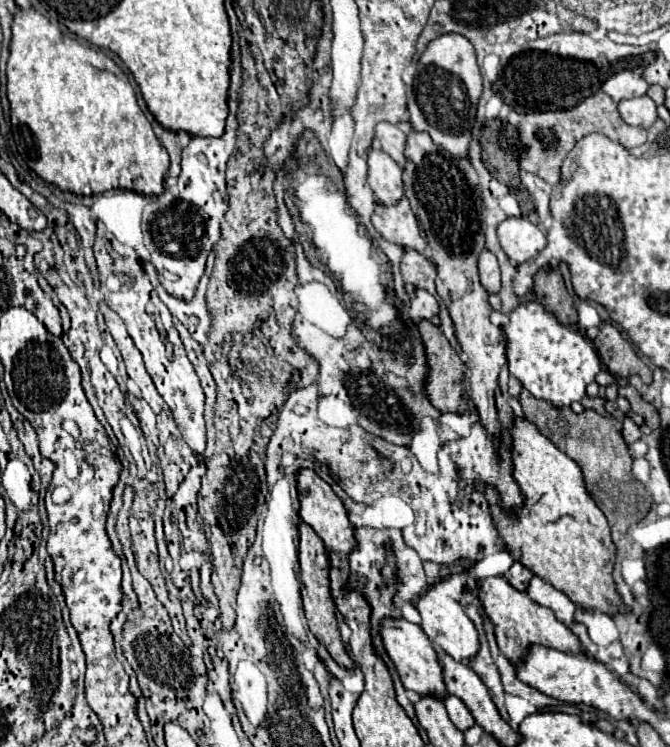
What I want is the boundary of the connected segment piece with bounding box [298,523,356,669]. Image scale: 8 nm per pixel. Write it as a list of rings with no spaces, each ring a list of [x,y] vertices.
[[[304,523],[299,525],[298,561],[302,583],[301,597],[310,631],[316,635],[320,645],[324,645],[328,649],[328,653],[332,655],[332,659],[338,665],[342,665],[346,669],[356,669],[356,663],[348,655],[346,643],[342,641],[342,635],[340,635],[338,617],[336,617],[336,603],[334,603],[334,597],[330,593],[330,561],[326,557],[326,549],[324,549],[320,537],[314,533],[314,529],[304,525]]]

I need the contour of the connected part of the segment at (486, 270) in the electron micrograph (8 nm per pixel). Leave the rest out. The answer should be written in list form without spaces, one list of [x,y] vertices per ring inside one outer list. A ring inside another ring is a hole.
[[[484,251],[478,259],[478,271],[480,281],[488,293],[500,293],[500,267],[496,261],[496,255],[490,251]]]

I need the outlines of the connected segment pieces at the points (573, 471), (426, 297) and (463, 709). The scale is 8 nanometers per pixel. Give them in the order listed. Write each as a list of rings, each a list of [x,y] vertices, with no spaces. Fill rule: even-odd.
[[[514,419],[512,425],[512,437],[514,437],[514,477],[520,483],[526,505],[518,513],[516,519],[506,519],[502,515],[500,505],[496,503],[498,495],[494,489],[486,489],[486,497],[490,501],[490,509],[494,515],[494,521],[498,525],[498,531],[502,533],[502,539],[506,541],[508,551],[516,561],[520,561],[524,567],[528,567],[534,575],[548,581],[552,587],[562,591],[576,607],[580,609],[592,609],[604,615],[616,615],[620,611],[626,611],[628,607],[622,603],[620,593],[616,591],[616,583],[612,579],[616,551],[610,541],[610,527],[604,517],[604,513],[598,509],[594,499],[586,491],[586,483],[582,477],[582,469],[564,455],[554,443],[550,443],[530,421],[526,419]]]
[[[416,289],[416,291],[410,293],[410,311],[408,311],[408,315],[414,323],[424,321],[424,319],[434,319],[434,317],[438,317],[438,313],[440,313],[438,301],[430,293],[426,293],[424,289]]]
[[[454,695],[446,697],[444,707],[446,707],[446,711],[448,711],[450,721],[452,721],[460,731],[466,731],[466,729],[470,729],[470,725],[476,725],[472,713],[468,711],[468,707],[466,707],[458,697],[454,697]]]

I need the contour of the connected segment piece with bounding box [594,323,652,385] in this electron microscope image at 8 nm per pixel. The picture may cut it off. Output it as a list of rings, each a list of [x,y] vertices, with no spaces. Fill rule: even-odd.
[[[600,323],[600,335],[596,337],[594,345],[610,373],[624,379],[630,375],[638,375],[646,385],[652,383],[652,371],[634,353],[630,343],[620,335],[620,331],[612,323]]]

